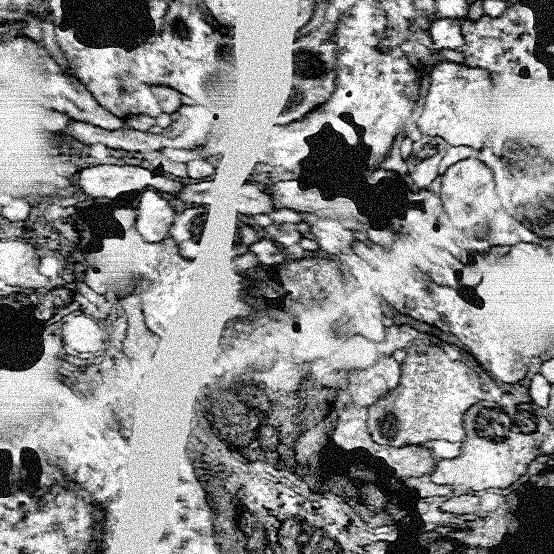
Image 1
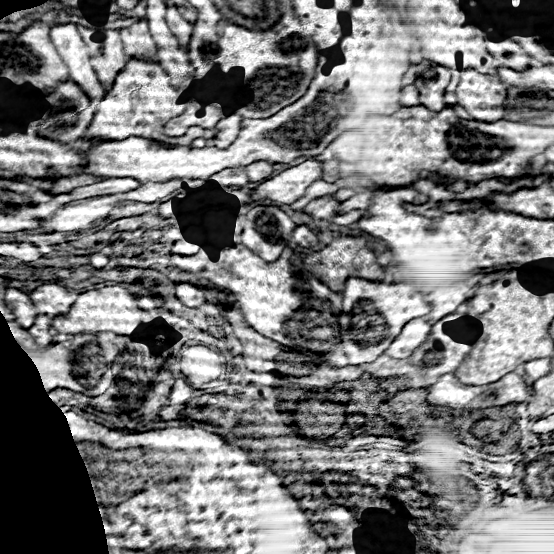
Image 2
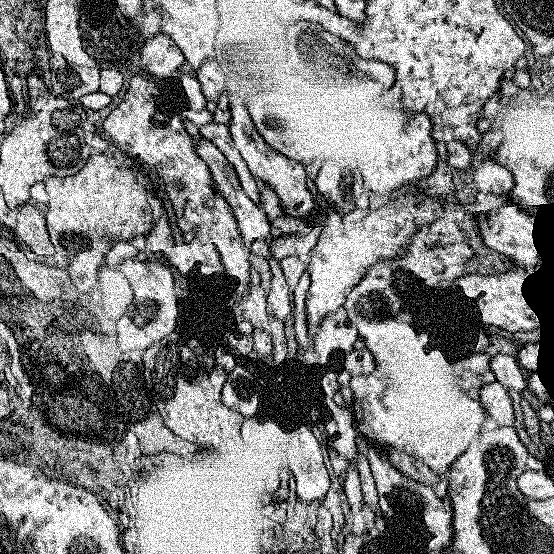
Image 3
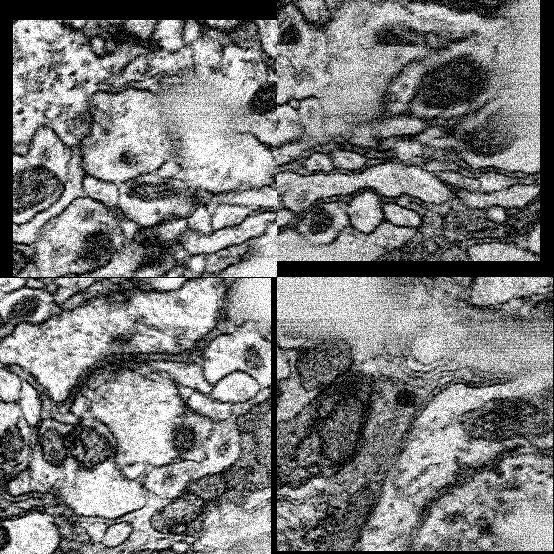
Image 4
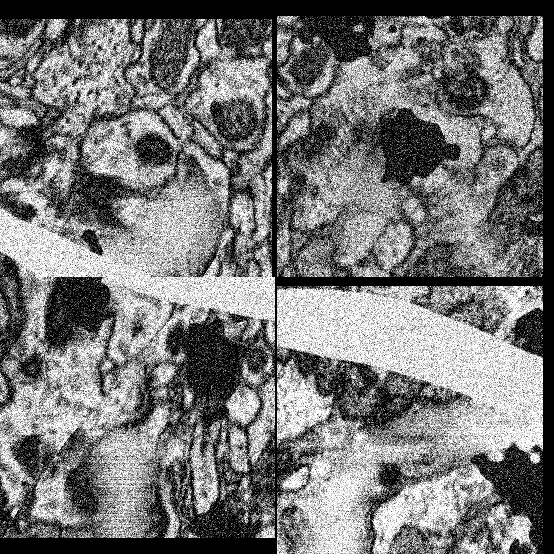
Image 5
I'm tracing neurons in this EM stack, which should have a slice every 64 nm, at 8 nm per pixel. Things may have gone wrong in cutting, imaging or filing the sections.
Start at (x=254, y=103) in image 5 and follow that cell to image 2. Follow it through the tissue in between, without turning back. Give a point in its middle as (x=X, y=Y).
(x=482, y=99)

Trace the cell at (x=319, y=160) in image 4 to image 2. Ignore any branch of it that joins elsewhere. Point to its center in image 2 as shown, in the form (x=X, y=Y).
(x=258, y=171)

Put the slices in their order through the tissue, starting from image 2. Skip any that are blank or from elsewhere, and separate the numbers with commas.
2, 1, 3, 4, 5

